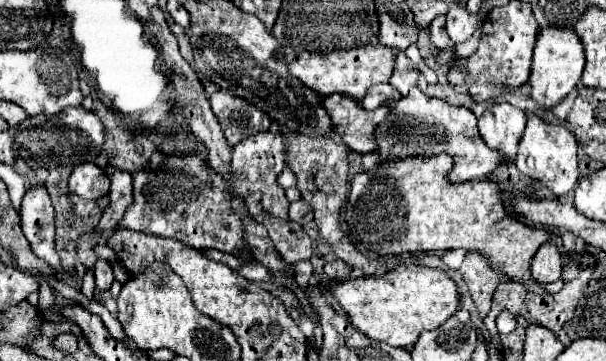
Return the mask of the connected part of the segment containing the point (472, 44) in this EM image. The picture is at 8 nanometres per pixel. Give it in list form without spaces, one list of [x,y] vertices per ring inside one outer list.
[[[479,23],[479,29],[471,35],[471,39],[467,39],[465,43],[457,45],[457,55],[459,57],[469,57],[477,51],[477,45],[479,45],[479,37],[481,37],[481,23]]]

